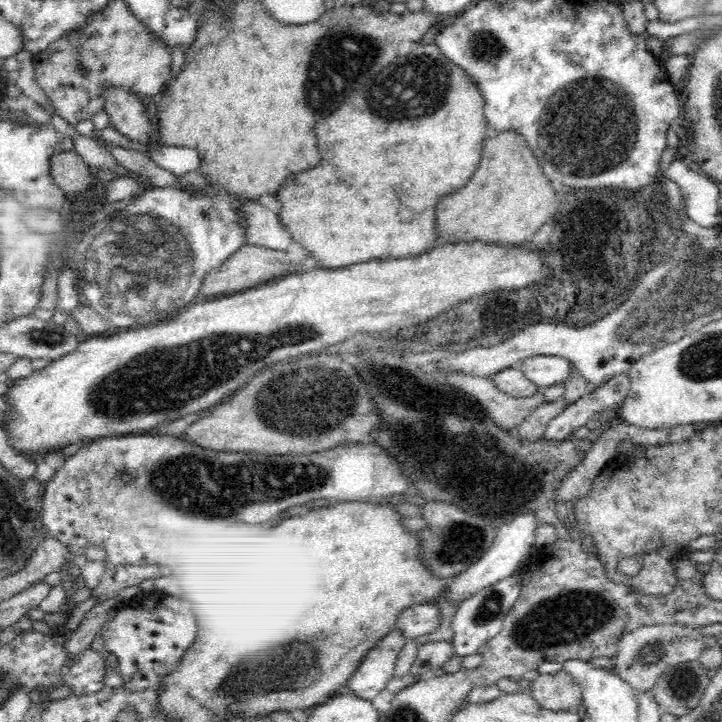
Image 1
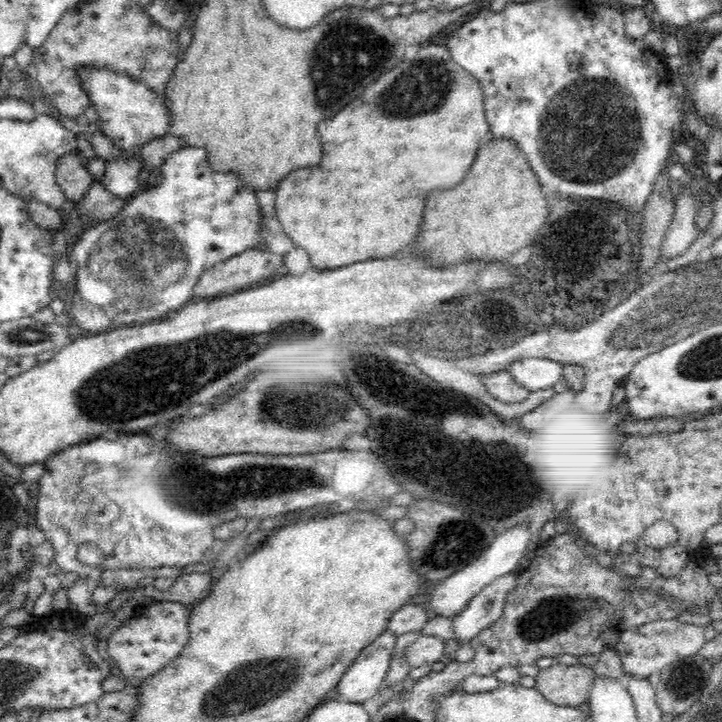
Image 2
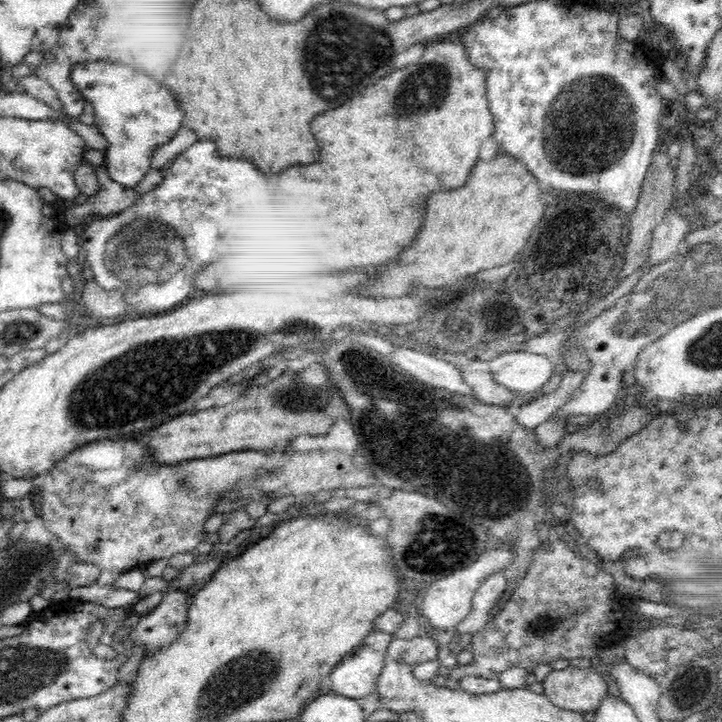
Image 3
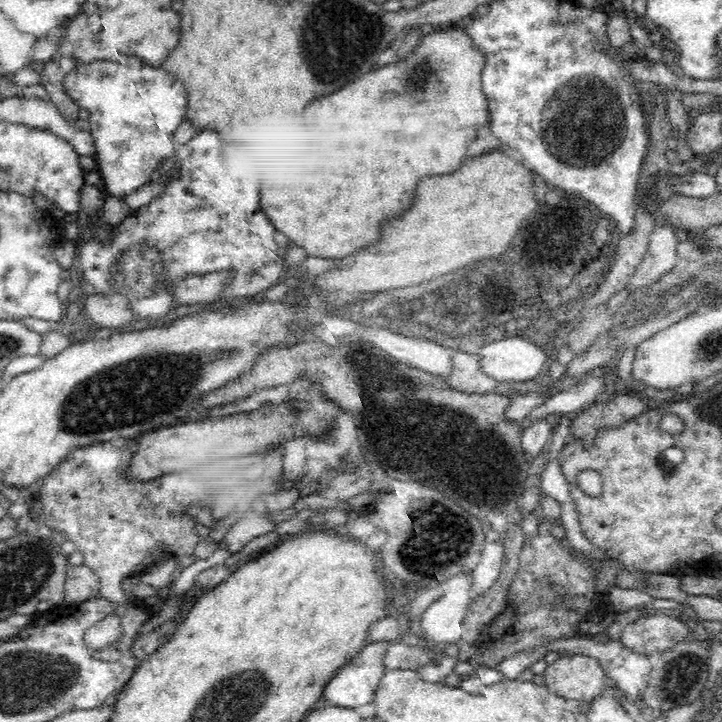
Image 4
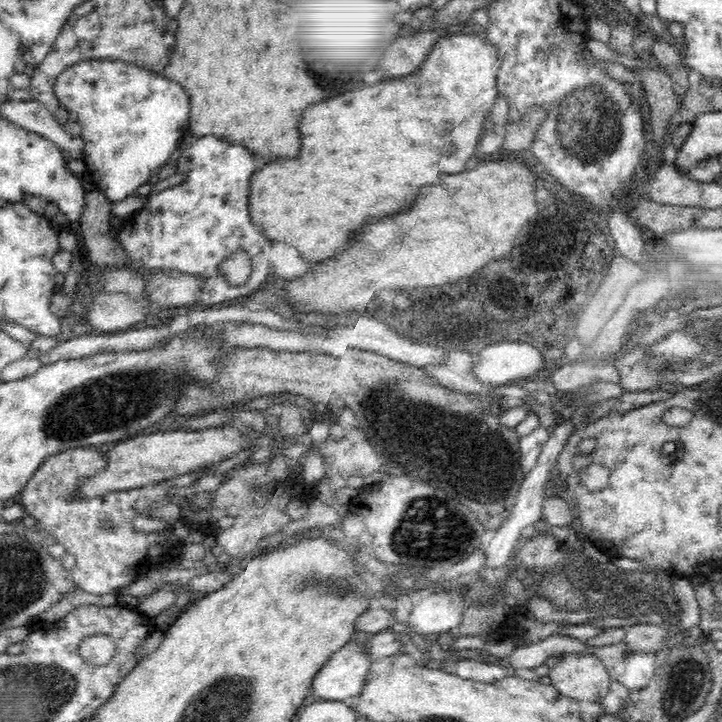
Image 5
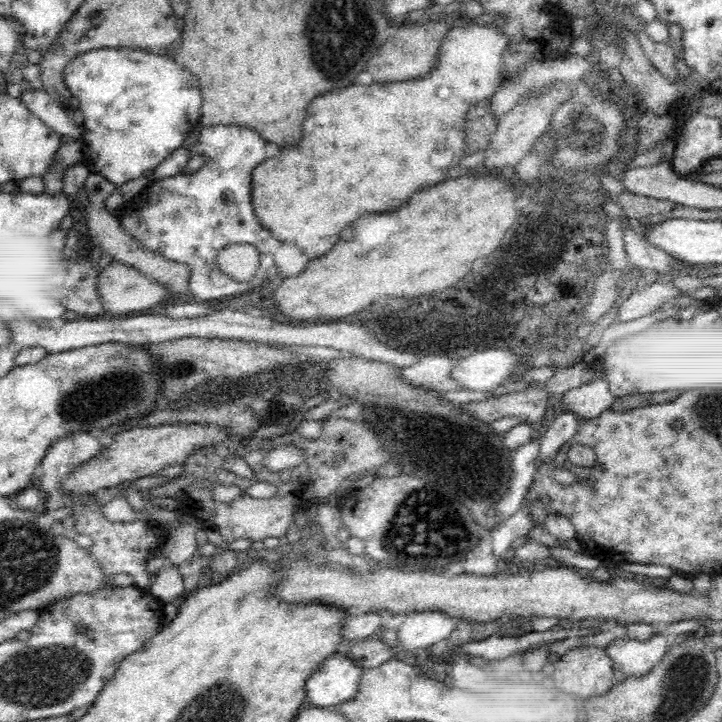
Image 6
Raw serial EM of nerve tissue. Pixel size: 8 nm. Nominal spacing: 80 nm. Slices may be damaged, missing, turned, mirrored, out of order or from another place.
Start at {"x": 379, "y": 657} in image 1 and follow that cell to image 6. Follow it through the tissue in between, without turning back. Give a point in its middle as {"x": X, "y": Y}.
{"x": 337, "y": 681}

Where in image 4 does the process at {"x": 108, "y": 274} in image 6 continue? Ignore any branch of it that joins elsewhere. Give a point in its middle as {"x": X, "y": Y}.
{"x": 109, "y": 311}

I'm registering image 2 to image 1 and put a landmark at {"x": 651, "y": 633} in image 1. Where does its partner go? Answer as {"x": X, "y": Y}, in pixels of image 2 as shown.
{"x": 652, "y": 631}

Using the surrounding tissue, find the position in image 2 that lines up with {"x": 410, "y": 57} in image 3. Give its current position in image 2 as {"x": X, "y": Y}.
{"x": 409, "y": 55}

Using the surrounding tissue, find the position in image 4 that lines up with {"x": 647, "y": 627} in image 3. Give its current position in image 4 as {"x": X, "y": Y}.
{"x": 638, "y": 617}

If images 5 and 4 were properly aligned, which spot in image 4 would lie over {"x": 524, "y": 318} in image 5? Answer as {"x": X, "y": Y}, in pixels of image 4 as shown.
{"x": 515, "y": 315}

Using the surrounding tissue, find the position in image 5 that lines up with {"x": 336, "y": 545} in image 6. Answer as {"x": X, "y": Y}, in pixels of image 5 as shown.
{"x": 339, "y": 543}

